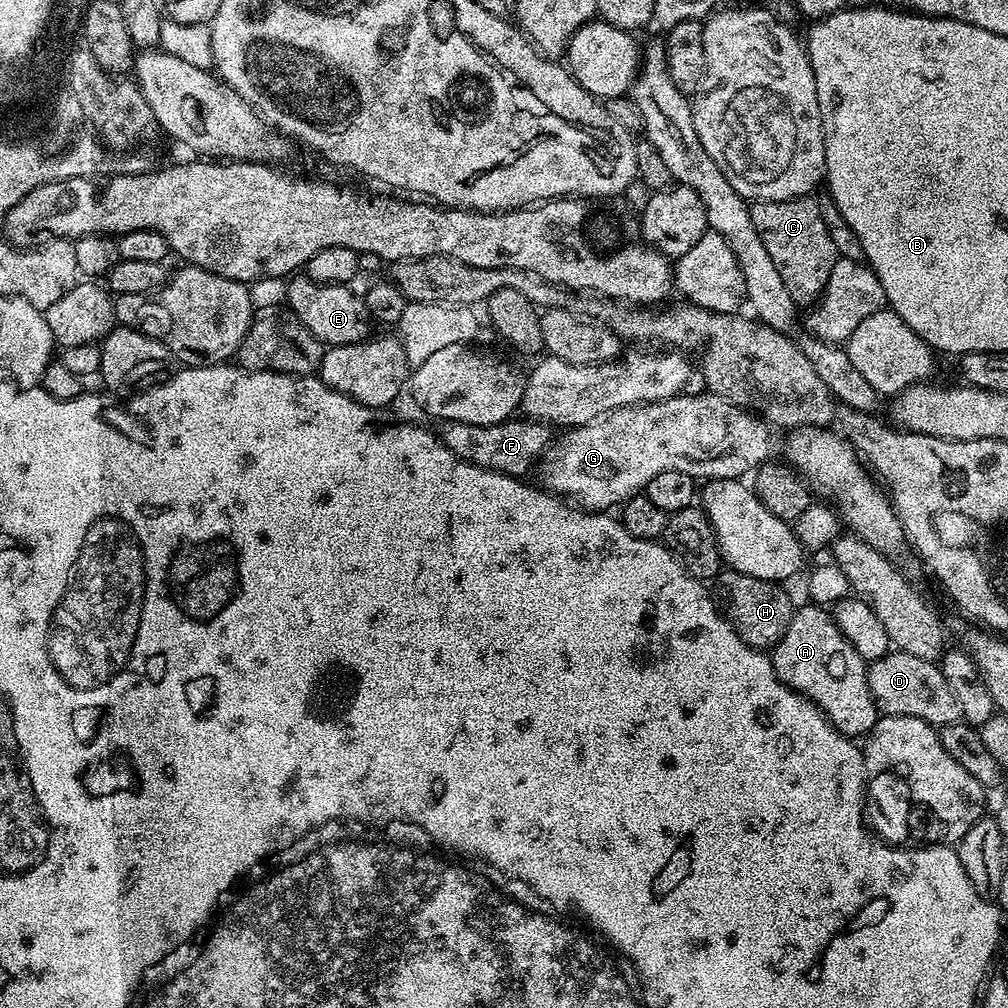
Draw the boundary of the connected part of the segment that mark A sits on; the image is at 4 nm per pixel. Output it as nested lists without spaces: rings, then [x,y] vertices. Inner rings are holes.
[[[807,602],[795,609],[790,618],[790,626],[786,626],[786,634],[771,649],[772,665],[783,684],[801,692],[809,700],[813,700],[819,706],[824,717],[836,727],[843,736],[849,738],[863,738],[869,730],[876,725],[878,709],[874,698],[870,694],[868,685],[868,664],[864,657],[858,654],[853,644],[840,633],[836,625],[833,613],[827,607],[815,602]]]

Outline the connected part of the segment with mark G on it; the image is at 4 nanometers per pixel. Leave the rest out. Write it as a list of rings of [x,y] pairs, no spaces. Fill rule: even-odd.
[[[707,390],[699,391],[693,396],[681,394],[653,404],[626,406],[585,424],[575,425],[544,452],[538,464],[539,483],[561,498],[580,496],[579,507],[602,512],[612,510],[612,507],[615,509],[632,496],[643,493],[650,478],[654,478],[654,474],[662,474],[662,470],[678,470],[700,482],[734,480],[747,477],[748,471],[751,473],[773,459],[772,451],[776,448],[772,441],[773,429],[765,421],[726,398],[715,396]]]

